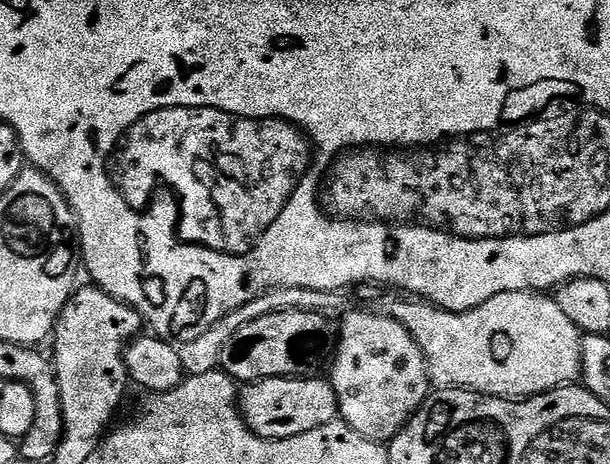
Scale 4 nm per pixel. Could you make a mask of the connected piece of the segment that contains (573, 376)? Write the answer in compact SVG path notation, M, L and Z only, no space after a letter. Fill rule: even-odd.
M539 291L498 293L498 297L490 297L490 301L469 311L443 311L427 301L396 298L400 299L376 299L370 303L371 310L396 319L415 336L428 362L428 378L433 388L463 387L465 391L477 391L479 395L498 395L509 401L519 401L555 387L575 384L581 378L582 333L574 321L562 313L551 294Z

